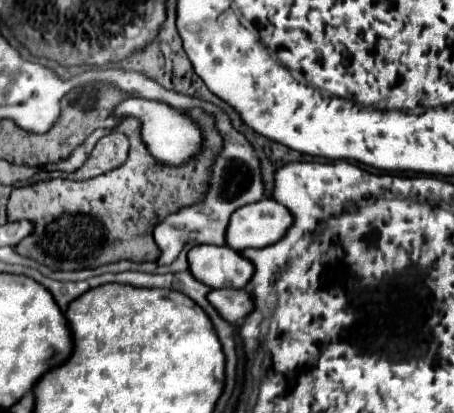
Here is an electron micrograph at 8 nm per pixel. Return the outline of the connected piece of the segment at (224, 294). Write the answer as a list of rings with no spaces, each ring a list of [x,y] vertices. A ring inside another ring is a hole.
[[[216,289],[208,295],[210,303],[216,307],[216,311],[230,323],[244,321],[254,309],[254,297],[246,289]]]

